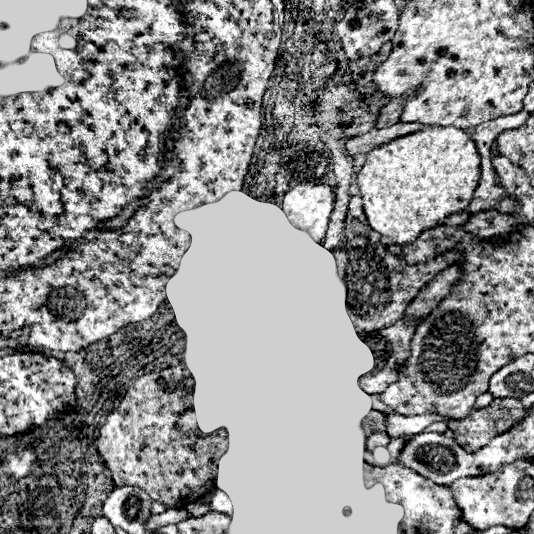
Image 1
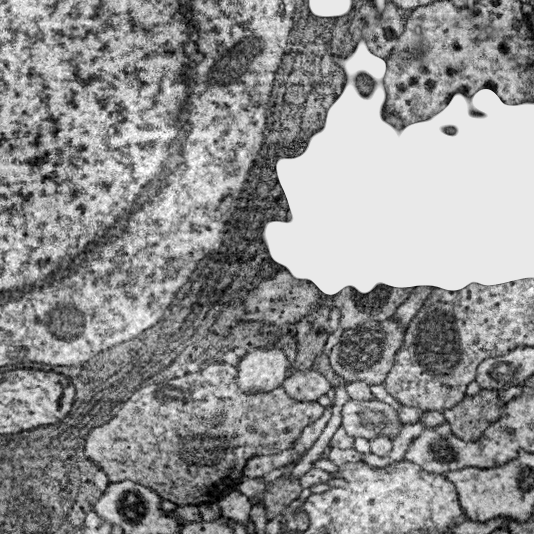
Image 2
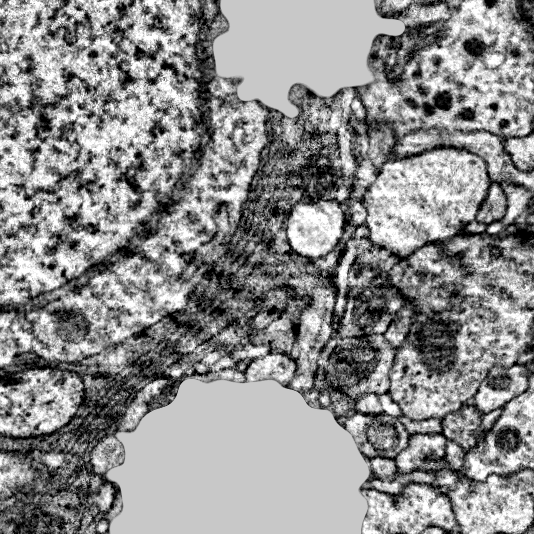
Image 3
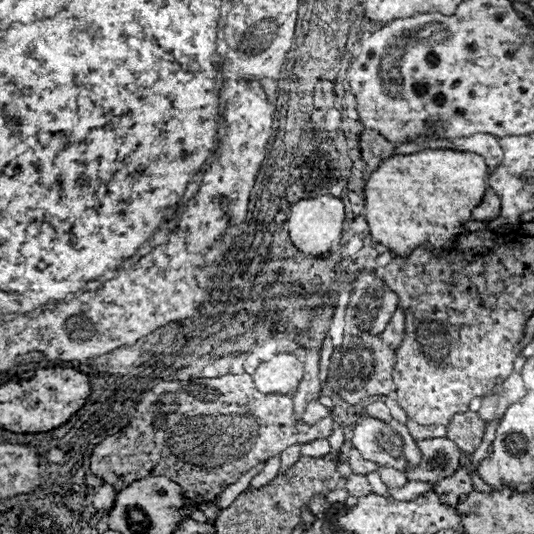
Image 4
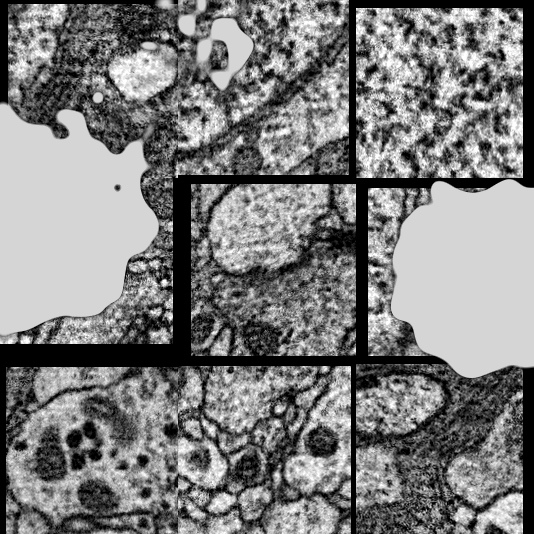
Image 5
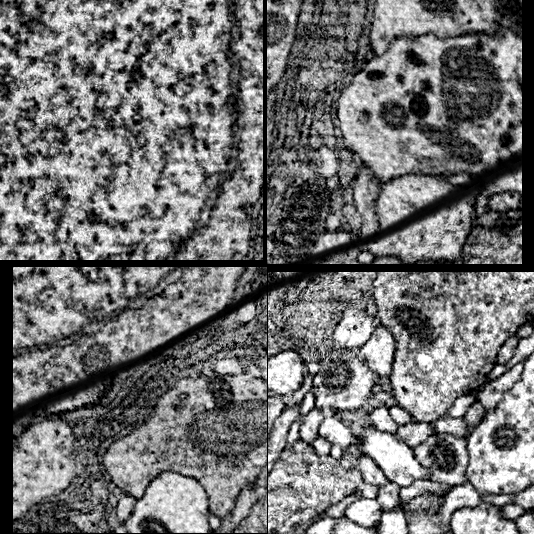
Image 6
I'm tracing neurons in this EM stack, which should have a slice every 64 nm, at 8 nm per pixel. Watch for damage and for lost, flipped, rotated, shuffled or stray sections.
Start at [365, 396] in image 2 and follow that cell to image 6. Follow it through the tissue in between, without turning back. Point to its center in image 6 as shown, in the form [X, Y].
[384, 422]

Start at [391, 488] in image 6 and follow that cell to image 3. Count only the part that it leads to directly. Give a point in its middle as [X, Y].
[383, 468]

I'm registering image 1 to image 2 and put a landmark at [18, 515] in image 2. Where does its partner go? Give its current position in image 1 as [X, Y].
[33, 527]

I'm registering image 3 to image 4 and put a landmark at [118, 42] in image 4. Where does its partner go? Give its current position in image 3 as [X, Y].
[106, 42]

